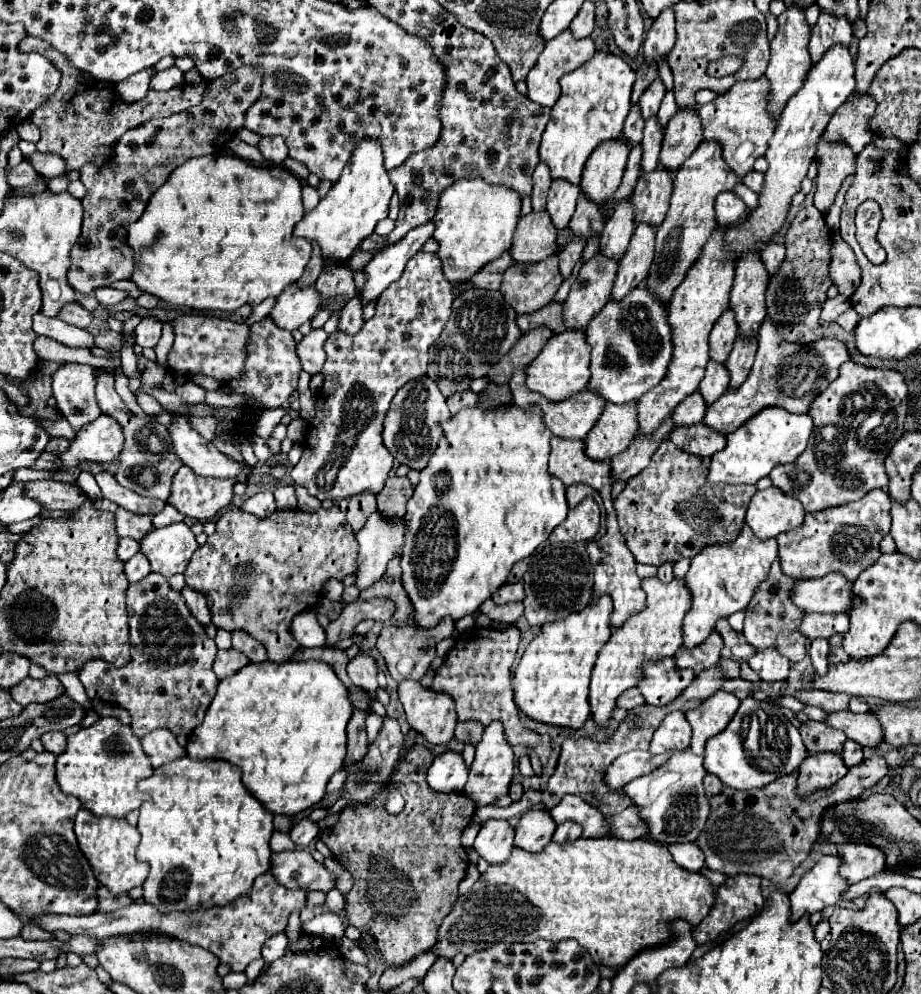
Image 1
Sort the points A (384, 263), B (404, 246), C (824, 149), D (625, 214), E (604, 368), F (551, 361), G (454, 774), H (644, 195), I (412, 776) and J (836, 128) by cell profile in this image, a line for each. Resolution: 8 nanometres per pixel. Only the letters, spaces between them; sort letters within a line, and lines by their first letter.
A B
C
D
E
F
G
H
I
J

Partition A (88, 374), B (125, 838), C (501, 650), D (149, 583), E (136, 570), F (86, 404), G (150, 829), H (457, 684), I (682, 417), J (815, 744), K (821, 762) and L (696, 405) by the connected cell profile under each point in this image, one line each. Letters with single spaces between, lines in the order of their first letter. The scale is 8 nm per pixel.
A F
B
C H
D
E
G
I L
J
K

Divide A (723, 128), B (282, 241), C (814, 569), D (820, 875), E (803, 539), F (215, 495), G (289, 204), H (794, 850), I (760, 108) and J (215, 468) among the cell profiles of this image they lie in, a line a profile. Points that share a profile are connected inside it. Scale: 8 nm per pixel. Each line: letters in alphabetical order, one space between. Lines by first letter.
A I
B G
C E
D
F
H
J

